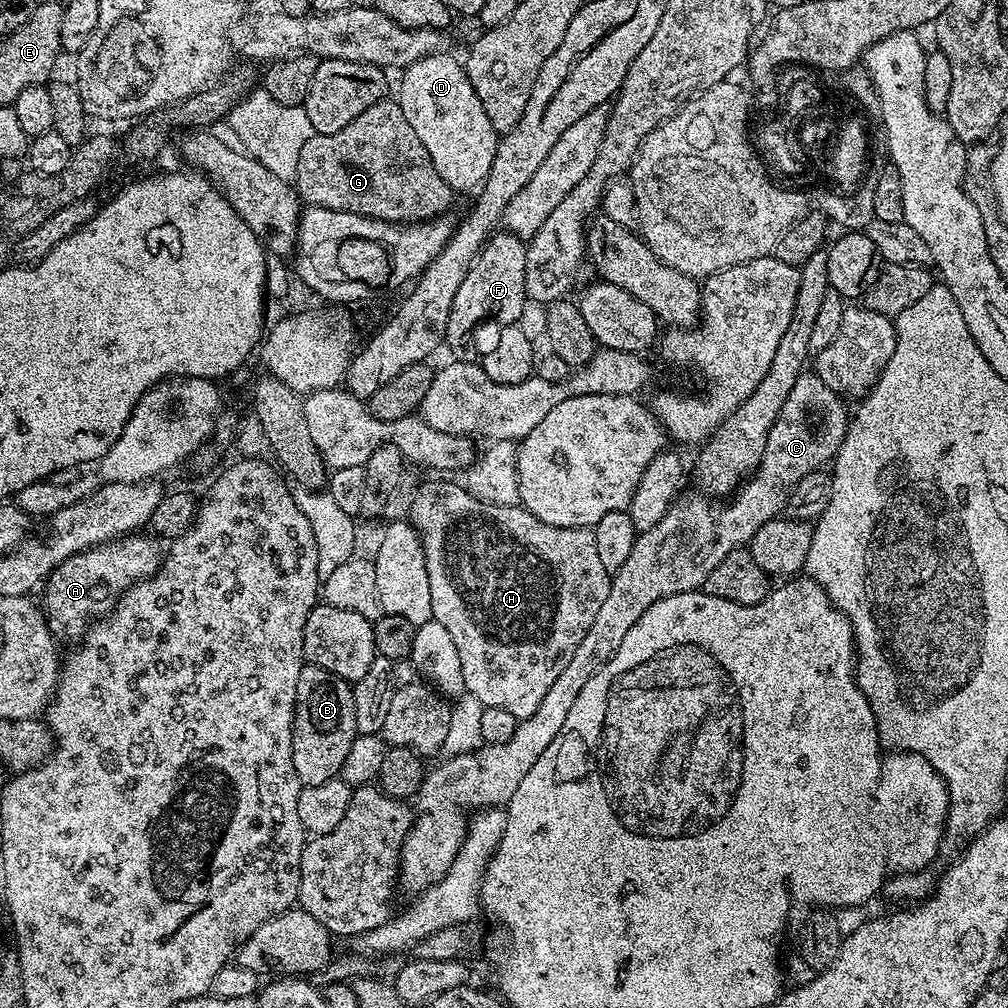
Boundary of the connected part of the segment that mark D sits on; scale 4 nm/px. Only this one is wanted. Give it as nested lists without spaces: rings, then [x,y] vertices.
[[[441,50],[418,58],[403,69],[399,76],[398,103],[402,114],[406,114],[406,122],[410,122],[414,134],[418,134],[418,142],[426,146],[426,154],[430,154],[430,162],[434,162],[434,170],[438,170],[442,182],[449,184],[456,194],[466,191],[467,188],[479,189],[490,170],[490,162],[494,162],[498,134],[490,118],[486,118],[486,110],[482,110],[482,102],[478,102],[478,94],[474,94],[474,88],[470,86],[463,63],[459,59],[455,60],[448,50]]]

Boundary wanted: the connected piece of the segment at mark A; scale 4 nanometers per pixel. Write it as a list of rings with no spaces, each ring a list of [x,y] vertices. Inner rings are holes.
[[[129,534],[76,552],[59,564],[42,585],[42,613],[53,637],[65,636],[73,641],[83,637],[93,621],[107,616],[116,607],[116,601],[126,589],[153,576],[160,569],[162,559],[162,548],[155,543],[159,544],[151,535]]]

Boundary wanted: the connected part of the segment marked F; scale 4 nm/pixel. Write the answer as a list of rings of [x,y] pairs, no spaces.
[[[507,230],[497,231],[484,241],[484,247],[476,255],[472,268],[462,278],[458,294],[454,294],[454,306],[450,306],[450,322],[446,322],[444,344],[452,351],[452,360],[475,361],[476,348],[472,345],[472,331],[483,320],[493,320],[496,326],[517,323],[526,305],[526,250],[527,243]]]

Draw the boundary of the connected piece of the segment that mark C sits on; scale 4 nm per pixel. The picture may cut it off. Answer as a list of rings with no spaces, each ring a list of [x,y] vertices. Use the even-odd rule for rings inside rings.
[[[815,374],[800,375],[766,438],[765,453],[762,454],[754,475],[744,480],[731,498],[723,500],[708,494],[681,495],[678,502],[672,505],[656,526],[637,535],[634,550],[630,550],[630,558],[626,558],[626,562],[622,562],[622,566],[612,576],[610,594],[606,594],[606,602],[602,602],[602,607],[594,617],[590,630],[586,630],[586,638],[578,642],[578,650],[574,650],[574,658],[566,662],[566,670],[558,674],[558,682],[554,682],[554,686],[546,690],[546,698],[542,698],[538,710],[534,710],[534,714],[517,723],[510,742],[484,744],[473,752],[449,756],[443,761],[445,764],[438,765],[433,772],[431,769],[425,775],[420,791],[414,797],[412,829],[406,834],[404,844],[400,848],[398,884],[401,889],[405,888],[408,892],[414,892],[413,894],[421,894],[437,884],[450,870],[450,866],[454,866],[454,858],[468,832],[470,814],[477,810],[507,805],[514,790],[518,790],[522,778],[526,778],[530,766],[534,766],[534,762],[542,758],[542,750],[546,750],[546,746],[554,742],[558,730],[562,730],[562,722],[566,722],[566,714],[570,714],[570,706],[574,706],[582,686],[586,686],[586,682],[590,682],[590,678],[598,674],[600,667],[618,650],[618,646],[622,646],[622,638],[626,638],[630,626],[634,626],[634,622],[638,622],[638,618],[642,618],[642,614],[646,614],[646,610],[654,606],[654,602],[670,594],[697,591],[710,574],[710,570],[714,570],[714,566],[722,562],[722,558],[747,545],[763,524],[777,519],[785,511],[790,489],[803,476],[810,472],[819,472],[835,461],[844,441],[844,435],[848,433],[850,408],[848,412],[844,404],[847,404],[845,397],[830,390],[830,386],[822,382],[822,378],[818,378]]]

